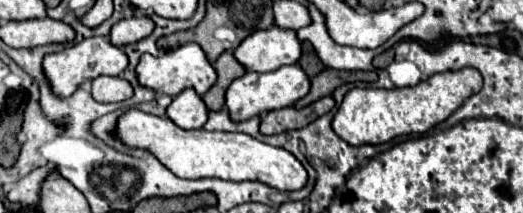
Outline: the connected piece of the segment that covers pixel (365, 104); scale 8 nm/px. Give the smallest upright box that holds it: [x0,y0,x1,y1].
[333,68,483,144]

